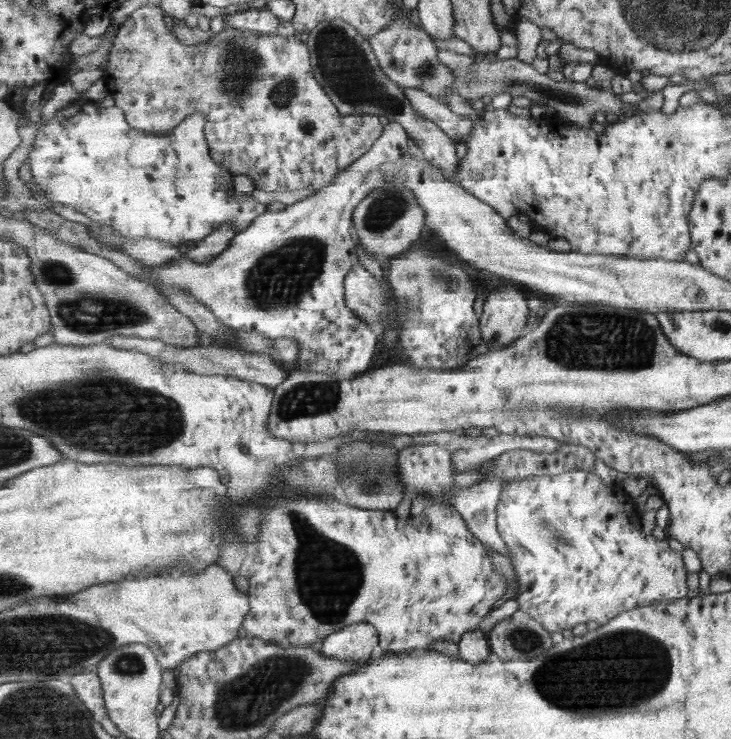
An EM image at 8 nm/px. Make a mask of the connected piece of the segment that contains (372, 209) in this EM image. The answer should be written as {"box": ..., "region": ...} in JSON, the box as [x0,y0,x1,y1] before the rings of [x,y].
{"box":[353,185,426,259],"region":[[[389,185],[376,188],[355,209],[353,231],[356,241],[371,256],[379,259],[397,257],[401,253],[408,252],[418,240],[421,240],[426,215],[418,197],[410,188]]]}

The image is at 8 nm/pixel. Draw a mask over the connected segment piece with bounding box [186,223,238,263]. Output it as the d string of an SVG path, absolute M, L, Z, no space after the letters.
M227 223L226 226L213 231L205 239L198 241L196 247L187 251L186 254L198 263L211 262L232 243L237 233L238 230Z

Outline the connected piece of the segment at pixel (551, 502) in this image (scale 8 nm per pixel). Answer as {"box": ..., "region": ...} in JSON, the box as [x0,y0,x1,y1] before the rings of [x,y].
{"box":[497,468,692,632],"region":[[[583,468],[559,475],[531,477],[531,479],[515,481],[515,483],[509,483],[505,486],[497,509],[498,529],[504,536],[505,544],[509,548],[509,556],[513,560],[517,578],[519,578],[520,588],[515,598],[519,604],[518,610],[535,617],[549,632],[560,632],[561,630],[575,628],[579,624],[587,624],[587,622],[598,622],[604,625],[621,615],[622,612],[646,607],[651,603],[663,600],[677,600],[692,595],[687,588],[687,570],[685,570],[685,564],[683,564],[683,556],[669,546],[667,538],[657,540],[655,536],[645,536],[643,530],[641,530],[640,514],[637,514],[637,512],[631,514],[631,536],[629,536],[629,502],[633,502],[633,499],[631,495],[628,495],[623,488],[615,483],[607,485],[597,474],[583,471]]]}

